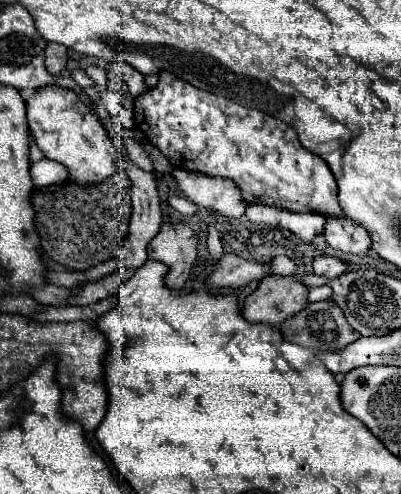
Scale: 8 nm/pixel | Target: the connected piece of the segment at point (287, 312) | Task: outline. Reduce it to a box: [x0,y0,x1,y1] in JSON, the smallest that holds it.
[243,275,307,325]

